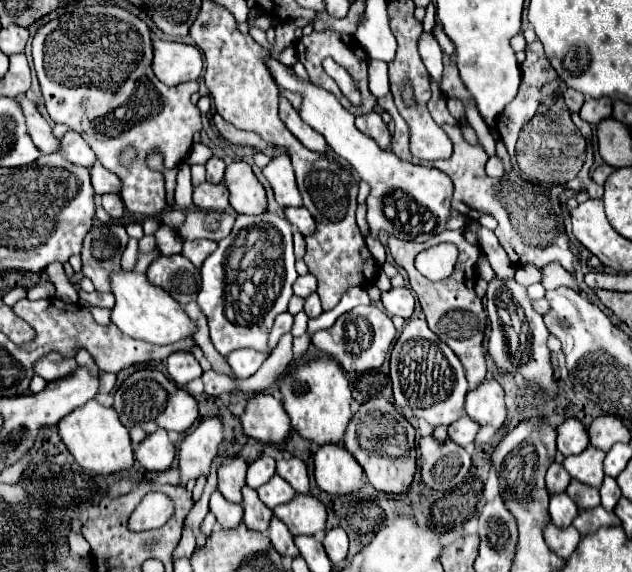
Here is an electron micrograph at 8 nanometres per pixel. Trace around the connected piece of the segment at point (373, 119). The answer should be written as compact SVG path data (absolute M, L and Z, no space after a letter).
M379 113L361 115L361 117L357 117L355 125L357 125L357 129L359 129L361 133L373 137L373 139L379 143L379 147L389 149L389 145L391 145L391 133L389 133L389 129L387 129L387 125L383 123L383 119L381 119Z

